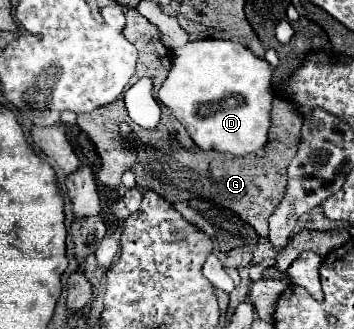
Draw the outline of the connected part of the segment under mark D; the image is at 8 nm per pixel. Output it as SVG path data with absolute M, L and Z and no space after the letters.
M208 37L189 41L187 45L175 49L171 61L173 63L169 75L155 97L179 119L179 123L187 129L189 137L199 149L213 149L231 155L249 155L265 145L269 131L269 109L273 101L271 65L265 59L255 57L241 43Z

